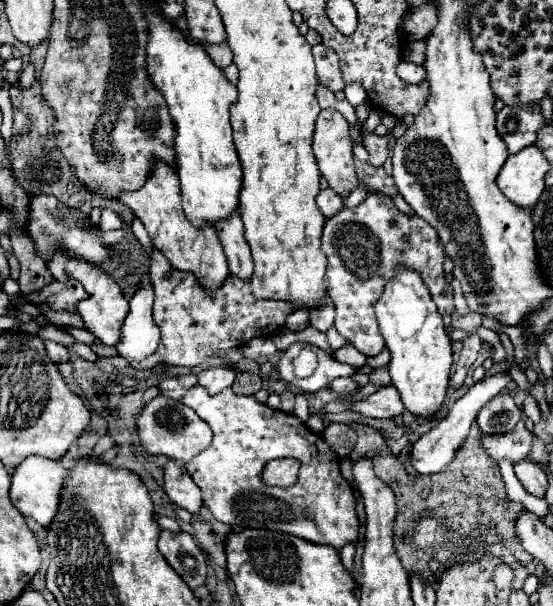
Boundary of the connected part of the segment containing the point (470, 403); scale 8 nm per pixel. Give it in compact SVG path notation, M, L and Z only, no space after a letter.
M500 372L500 374L496 374L496 376L490 376L490 378L484 378L484 380L476 382L476 384L452 406L452 410L448 412L446 418L442 418L442 420L440 420L428 434L424 434L418 442L414 442L412 452L410 452L414 470L416 470L418 474L434 474L434 472L444 470L444 468L452 462L454 454L460 450L460 446L462 446L460 442L466 440L468 430L470 430L472 422L476 420L478 410L480 410L490 398L494 398L494 396L500 394L500 392L504 392L504 388L506 388L506 384L508 384L510 380L512 380L510 374Z

